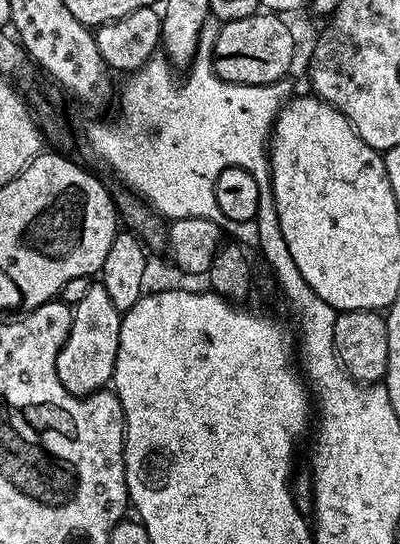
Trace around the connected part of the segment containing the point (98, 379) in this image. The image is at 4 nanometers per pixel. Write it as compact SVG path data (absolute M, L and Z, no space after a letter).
M100 281L90 282L83 300L73 308L72 327L56 357L56 376L68 392L84 397L102 390L112 380L122 314Z

